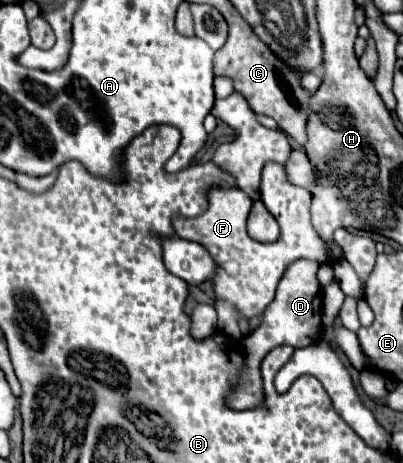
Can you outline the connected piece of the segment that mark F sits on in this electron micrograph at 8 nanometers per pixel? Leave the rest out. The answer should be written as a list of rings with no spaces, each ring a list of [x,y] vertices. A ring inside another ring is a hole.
[[[267,163],[261,181],[261,201],[267,211],[277,219],[281,227],[281,237],[275,243],[259,243],[247,233],[247,215],[251,211],[253,201],[239,189],[223,189],[211,187],[207,191],[209,207],[203,215],[183,217],[173,215],[173,229],[181,239],[197,241],[203,245],[213,257],[217,271],[213,275],[213,291],[215,291],[215,309],[219,311],[219,331],[231,339],[241,339],[237,335],[237,323],[241,317],[251,319],[261,315],[265,307],[273,301],[277,283],[287,269],[287,263],[297,259],[313,259],[317,263],[333,263],[343,255],[337,245],[325,247],[313,225],[309,223],[309,191],[305,187],[291,185],[285,177],[283,165]]]

